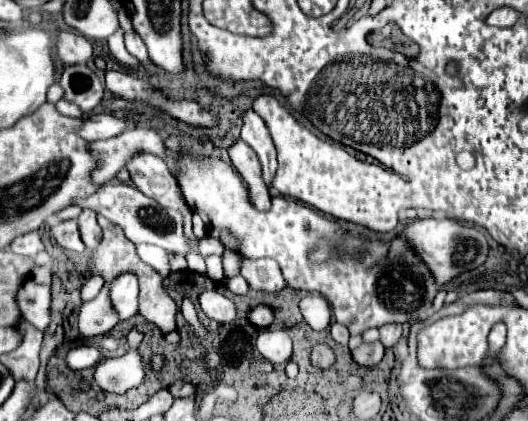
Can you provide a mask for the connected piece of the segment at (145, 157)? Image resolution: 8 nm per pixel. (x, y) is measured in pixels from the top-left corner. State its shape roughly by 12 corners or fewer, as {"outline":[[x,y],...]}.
{"outline":[[153,154],[129,160],[131,182],[161,206],[189,206],[167,164]]}

